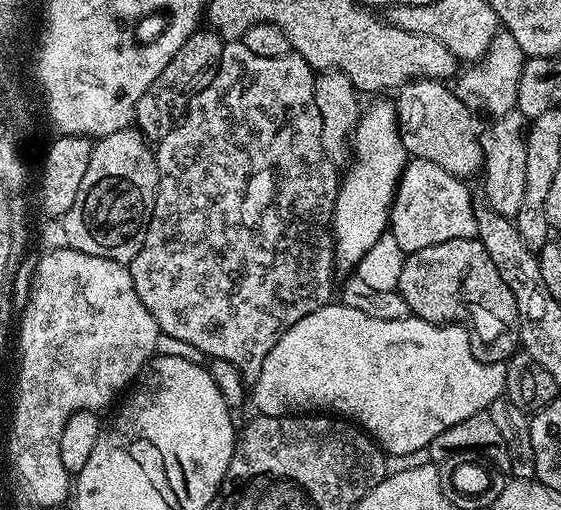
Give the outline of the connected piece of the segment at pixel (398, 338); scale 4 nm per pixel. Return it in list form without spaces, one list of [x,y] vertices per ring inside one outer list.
[[[329,304],[302,316],[302,320],[295,322],[289,330],[280,335],[274,348],[270,348],[266,360],[262,360],[262,372],[258,372],[258,380],[251,383],[250,402],[256,405],[254,408],[256,414],[266,416],[286,416],[290,412],[338,412],[339,417],[351,420],[365,431],[385,455],[404,456],[410,452],[427,450],[434,436],[446,432],[446,428],[454,428],[454,424],[462,424],[462,420],[467,420],[470,416],[485,413],[491,407],[492,401],[504,394],[505,380],[505,363],[478,360],[472,351],[469,331],[463,325],[427,322],[415,316],[402,320],[374,320],[374,316],[366,316],[366,312],[358,308],[346,308],[343,304]]]

